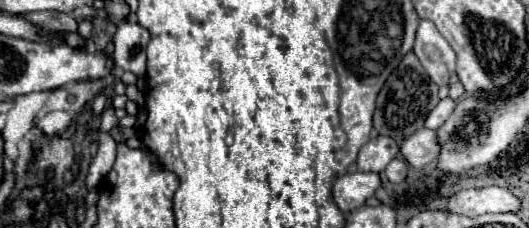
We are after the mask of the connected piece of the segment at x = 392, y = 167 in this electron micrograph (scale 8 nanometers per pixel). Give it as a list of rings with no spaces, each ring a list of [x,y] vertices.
[[[392,159],[386,167],[386,177],[392,181],[392,183],[400,183],[404,181],[406,177],[406,171],[408,171],[408,163],[404,159]]]

